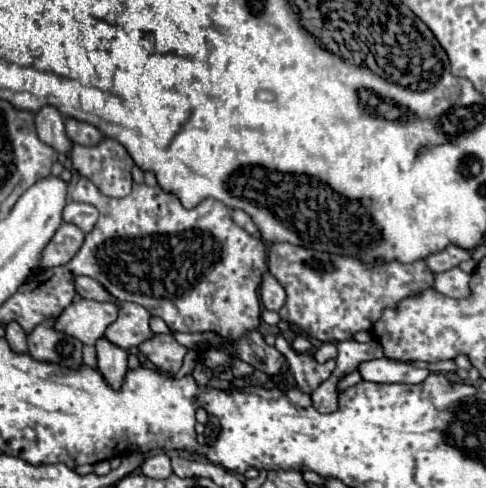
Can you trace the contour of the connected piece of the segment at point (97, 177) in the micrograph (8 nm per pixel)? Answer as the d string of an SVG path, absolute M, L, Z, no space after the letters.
M104 139L96 147L74 145L72 167L88 177L104 195L126 197L132 189L132 167L134 161L128 151L114 139Z

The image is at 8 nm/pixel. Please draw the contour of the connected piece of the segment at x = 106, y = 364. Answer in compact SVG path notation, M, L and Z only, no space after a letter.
M100 337L96 341L96 353L98 353L98 371L102 371L102 375L106 375L110 383L114 383L114 387L120 387L128 367L126 363L128 353L118 345L110 343L106 337Z

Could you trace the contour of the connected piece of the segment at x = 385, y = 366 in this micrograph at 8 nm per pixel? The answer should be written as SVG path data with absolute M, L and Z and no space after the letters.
M372 359L360 365L360 375L364 381L372 383L422 383L430 371L420 369L408 361L392 361L392 359Z

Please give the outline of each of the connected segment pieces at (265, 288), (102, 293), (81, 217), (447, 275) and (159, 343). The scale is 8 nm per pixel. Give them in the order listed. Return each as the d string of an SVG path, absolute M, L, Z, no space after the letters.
M268 271L262 275L262 281L260 281L260 301L270 311L280 311L280 307L286 301L286 291Z
M84 275L74 277L74 289L84 299L112 299L110 293L92 277L84 277Z
M74 203L74 211L70 211L70 223L80 227L84 233L90 233L98 221L98 209L88 203Z
M454 267L454 269L448 269L444 273L436 273L434 275L434 289L438 293L442 293L442 295L460 299L460 297L470 295L468 281L470 281L470 275L464 273L462 269Z
M154 335L154 339L148 339L138 347L160 371L166 371L170 375L178 373L182 367L182 359L186 355L186 347L180 345L172 335Z

